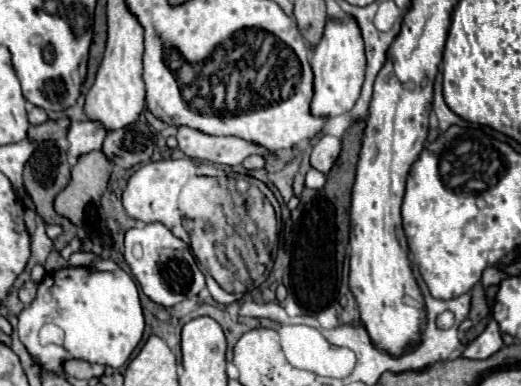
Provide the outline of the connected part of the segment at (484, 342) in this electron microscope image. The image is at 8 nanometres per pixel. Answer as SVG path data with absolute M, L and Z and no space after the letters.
M490 320L486 330L466 346L462 356L474 358L474 360L484 360L484 358L490 358L492 354L496 354L500 348L502 348L502 334L498 330L498 324L494 320Z

